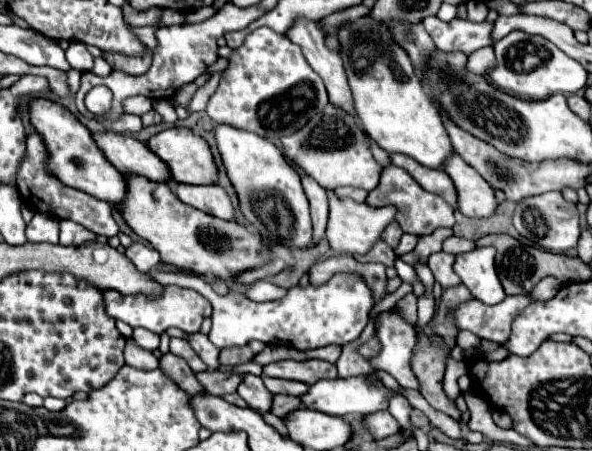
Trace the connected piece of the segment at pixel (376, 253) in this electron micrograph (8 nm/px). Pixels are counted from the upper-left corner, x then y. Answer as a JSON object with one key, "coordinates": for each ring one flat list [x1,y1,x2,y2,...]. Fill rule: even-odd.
{"coordinates":[[377,239,375,247,371,247,371,251,367,255,355,255,355,259,363,261,363,263,381,263,385,267,393,267,395,253,383,239]]}

